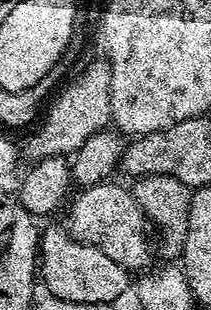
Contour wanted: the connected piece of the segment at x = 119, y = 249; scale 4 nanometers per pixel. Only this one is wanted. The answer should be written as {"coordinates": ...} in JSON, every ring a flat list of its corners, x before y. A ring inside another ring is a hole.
{"coordinates":[[115,181,97,183,95,187,81,188,70,203,64,230,77,243,100,249,116,261,125,271,134,273,142,263,142,250,146,247,148,220,129,190]]}

